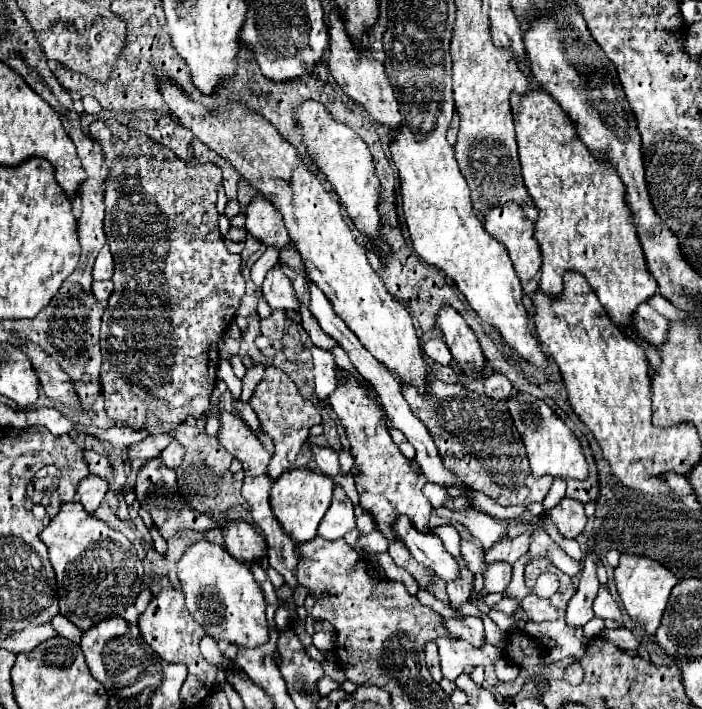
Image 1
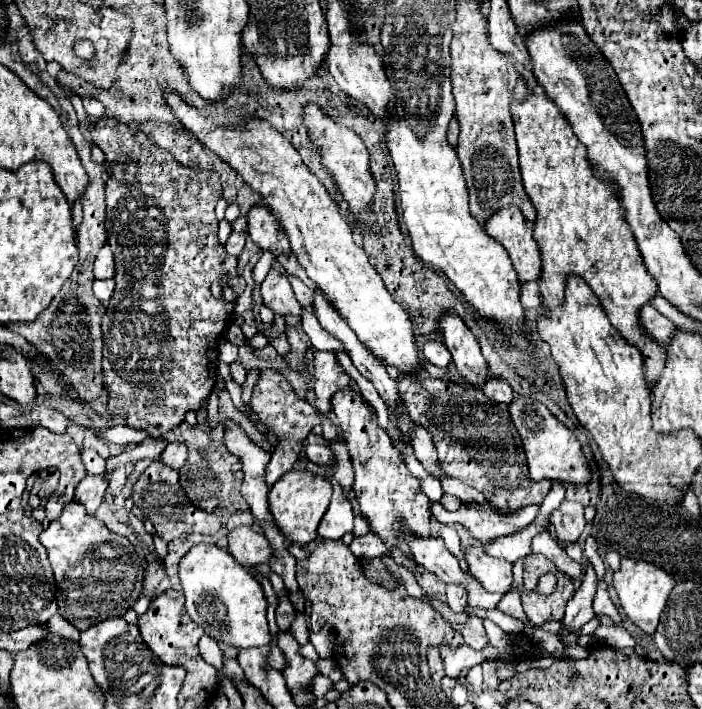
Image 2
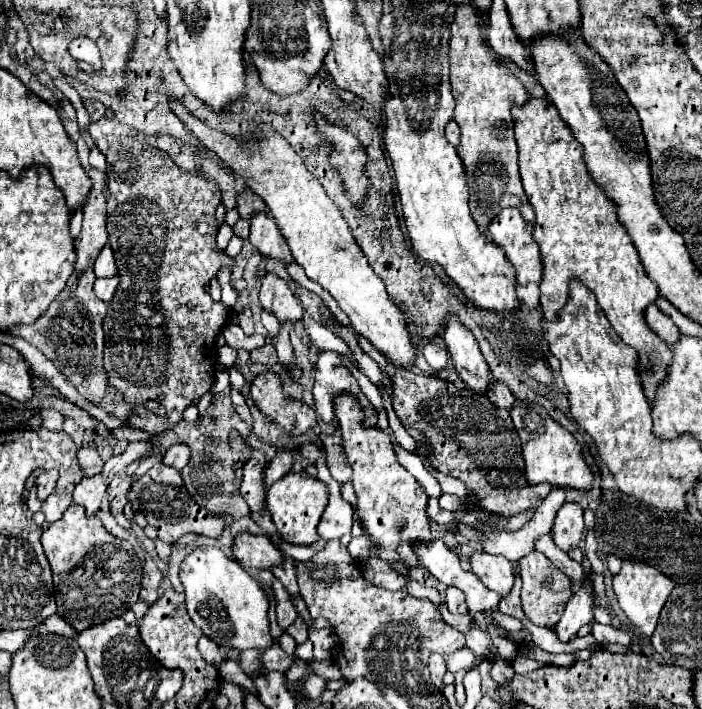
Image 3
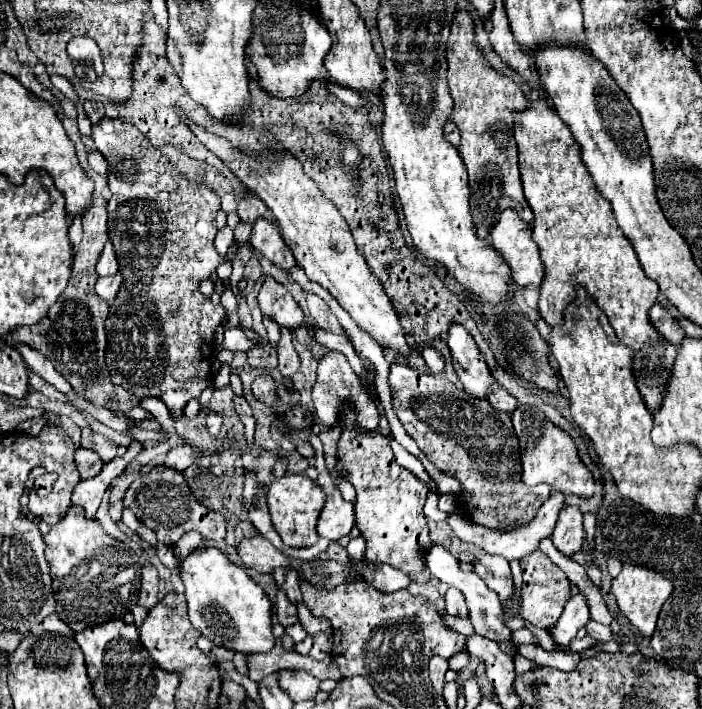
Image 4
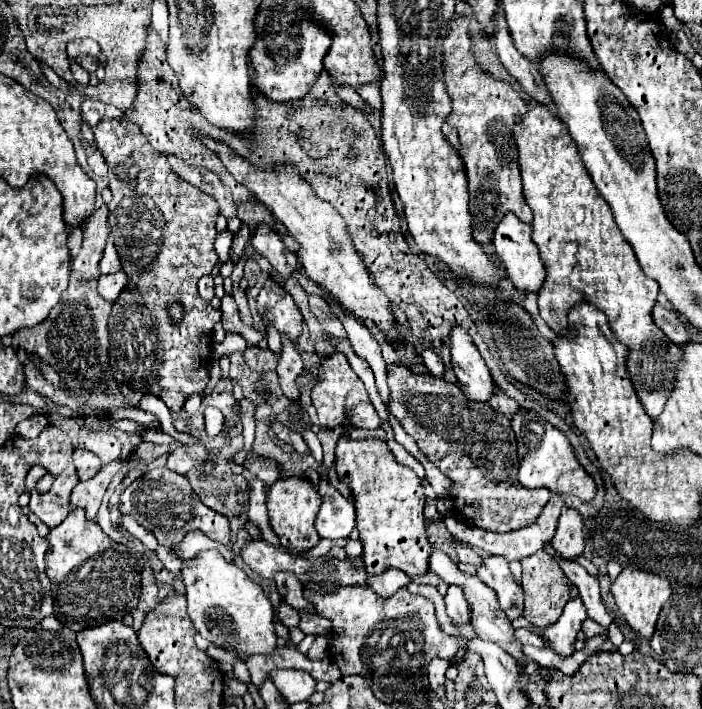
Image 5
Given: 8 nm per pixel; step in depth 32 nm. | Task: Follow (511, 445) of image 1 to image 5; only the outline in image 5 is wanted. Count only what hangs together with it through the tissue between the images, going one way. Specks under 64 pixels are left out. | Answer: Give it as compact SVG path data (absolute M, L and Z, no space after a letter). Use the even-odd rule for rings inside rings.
M404 364L388 366L388 386L390 386L390 406L394 408L394 416L400 420L402 428L416 440L418 448L426 454L426 458L434 462L440 468L440 472L444 472L448 478L456 482L456 490L450 496L454 500L454 512L464 522L492 532L510 532L536 520L540 508L548 502L550 492L548 488L524 488L518 484L516 480L516 472L520 468L518 442L506 416L492 412L490 404L468 400L464 392L460 392L458 384L452 384L444 378L436 378L430 374L412 372Z

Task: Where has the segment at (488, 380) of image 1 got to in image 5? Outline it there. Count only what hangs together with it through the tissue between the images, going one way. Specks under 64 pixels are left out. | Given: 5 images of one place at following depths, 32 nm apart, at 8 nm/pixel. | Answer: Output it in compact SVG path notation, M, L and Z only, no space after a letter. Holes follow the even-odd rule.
M494 392L488 402L490 402L490 406L492 406L496 412L500 412L500 414L504 414L504 416L508 416L508 418L518 410L518 402L514 402L514 398L510 398L510 396L504 394L504 392Z

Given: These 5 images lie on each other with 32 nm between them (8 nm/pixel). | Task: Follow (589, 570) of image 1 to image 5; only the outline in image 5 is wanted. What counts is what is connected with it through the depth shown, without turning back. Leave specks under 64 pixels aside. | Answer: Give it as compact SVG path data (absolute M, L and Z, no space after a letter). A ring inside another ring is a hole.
M576 596L576 598L570 598L567 604L564 606L564 612L562 612L562 616L558 618L558 622L556 624L552 624L552 626L548 626L548 628L534 628L534 626L530 626L530 622L526 620L526 618L516 618L516 620L512 620L510 624L514 626L514 628L528 628L528 630L532 630L532 632L536 632L536 634L542 634L546 640L548 640L548 644L550 644L550 648L556 652L556 654L560 654L560 656L570 656L572 652L574 652L574 640L576 640L576 634L578 634L578 630L582 628L582 624L584 624L584 620L588 618L588 614L586 614L586 606L584 606L584 602L582 602L582 598L580 596Z

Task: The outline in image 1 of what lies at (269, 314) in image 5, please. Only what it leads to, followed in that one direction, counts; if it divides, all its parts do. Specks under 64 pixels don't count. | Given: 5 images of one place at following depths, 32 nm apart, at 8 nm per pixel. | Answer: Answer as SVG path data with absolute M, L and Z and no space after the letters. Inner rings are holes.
M280 266L268 270L262 292L272 308L284 308L284 310L298 310L300 302L296 298L296 292L292 288L290 278L280 270Z

